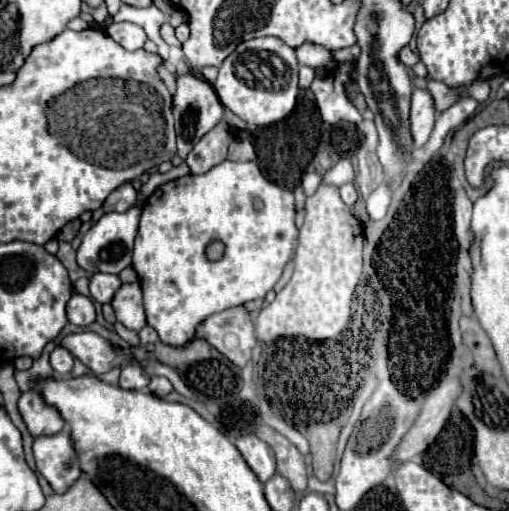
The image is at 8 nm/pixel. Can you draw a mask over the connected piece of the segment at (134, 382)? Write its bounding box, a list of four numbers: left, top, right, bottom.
[119,364,149,390]

